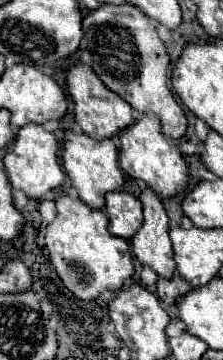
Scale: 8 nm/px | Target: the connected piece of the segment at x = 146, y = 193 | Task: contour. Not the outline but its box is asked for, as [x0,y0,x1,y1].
[132,187,176,277]

